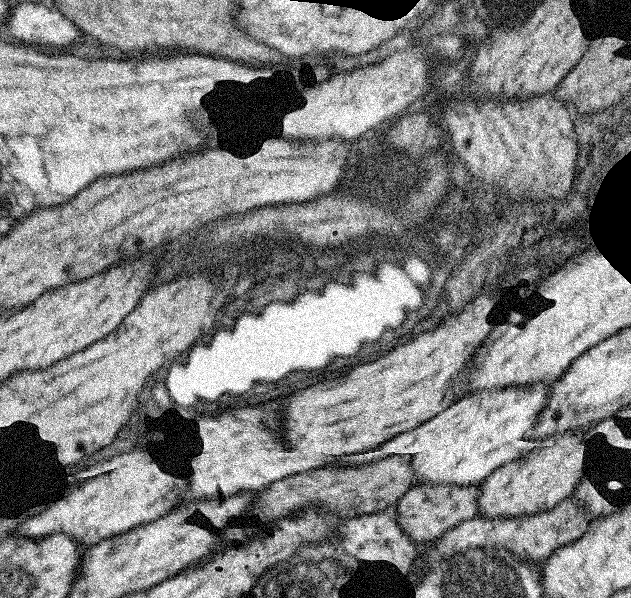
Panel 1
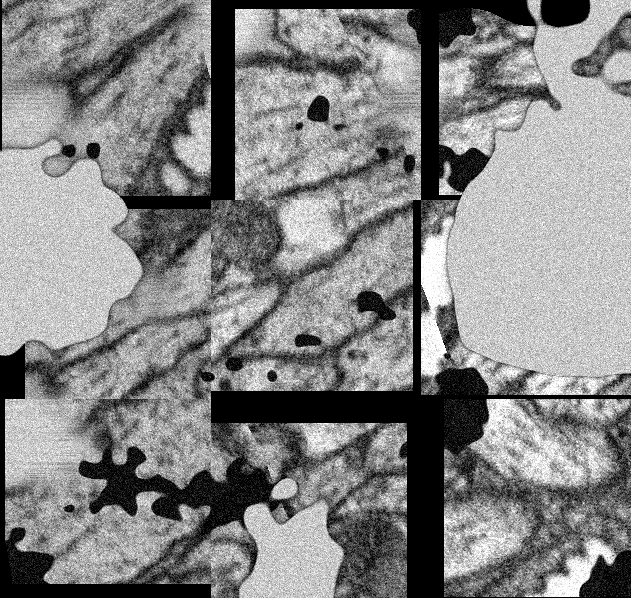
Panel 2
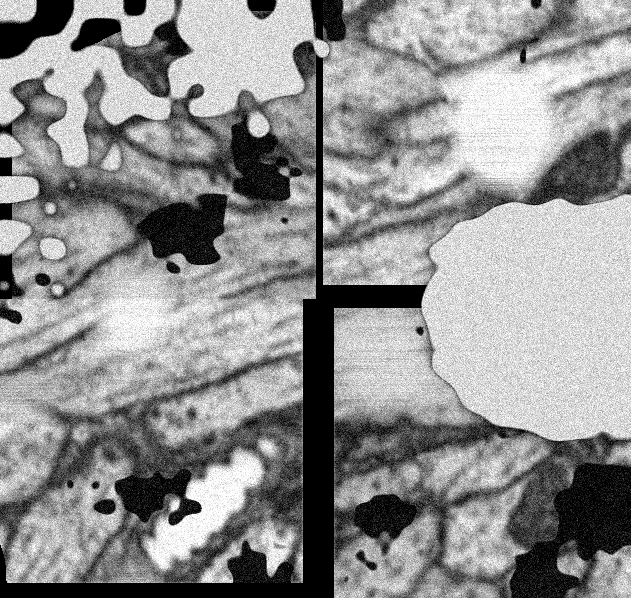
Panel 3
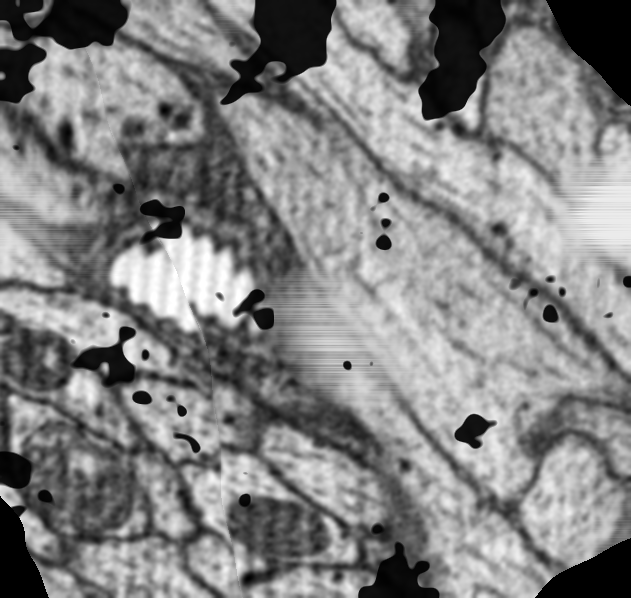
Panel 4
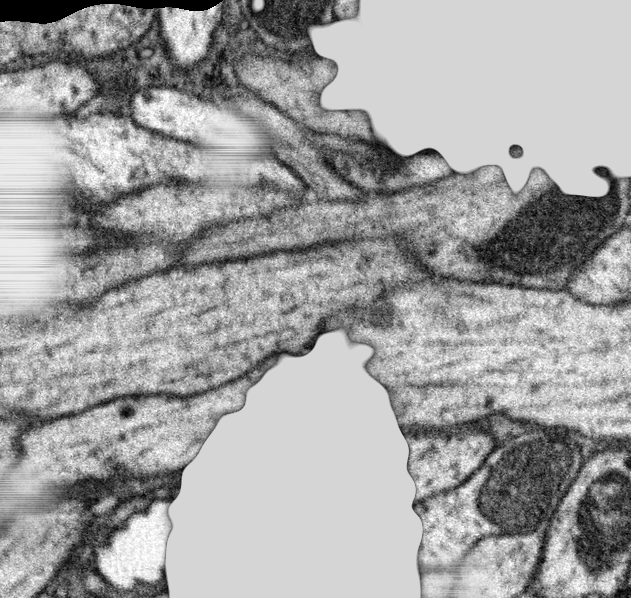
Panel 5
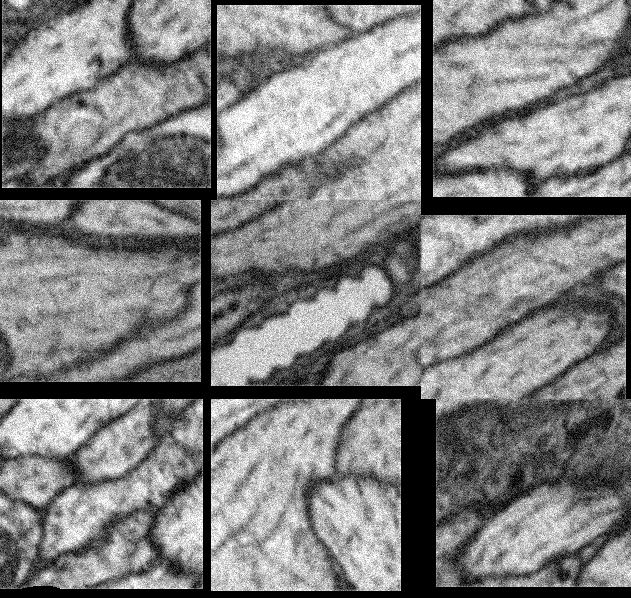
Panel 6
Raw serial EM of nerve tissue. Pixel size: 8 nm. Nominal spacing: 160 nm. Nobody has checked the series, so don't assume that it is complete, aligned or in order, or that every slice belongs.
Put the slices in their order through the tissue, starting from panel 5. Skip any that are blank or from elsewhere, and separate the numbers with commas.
5, 3, 4, 6, 1, 2

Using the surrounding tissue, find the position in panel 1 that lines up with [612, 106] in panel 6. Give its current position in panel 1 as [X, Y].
[112, 494]

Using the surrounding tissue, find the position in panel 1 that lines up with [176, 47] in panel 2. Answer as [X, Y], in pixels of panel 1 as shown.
[288, 244]

